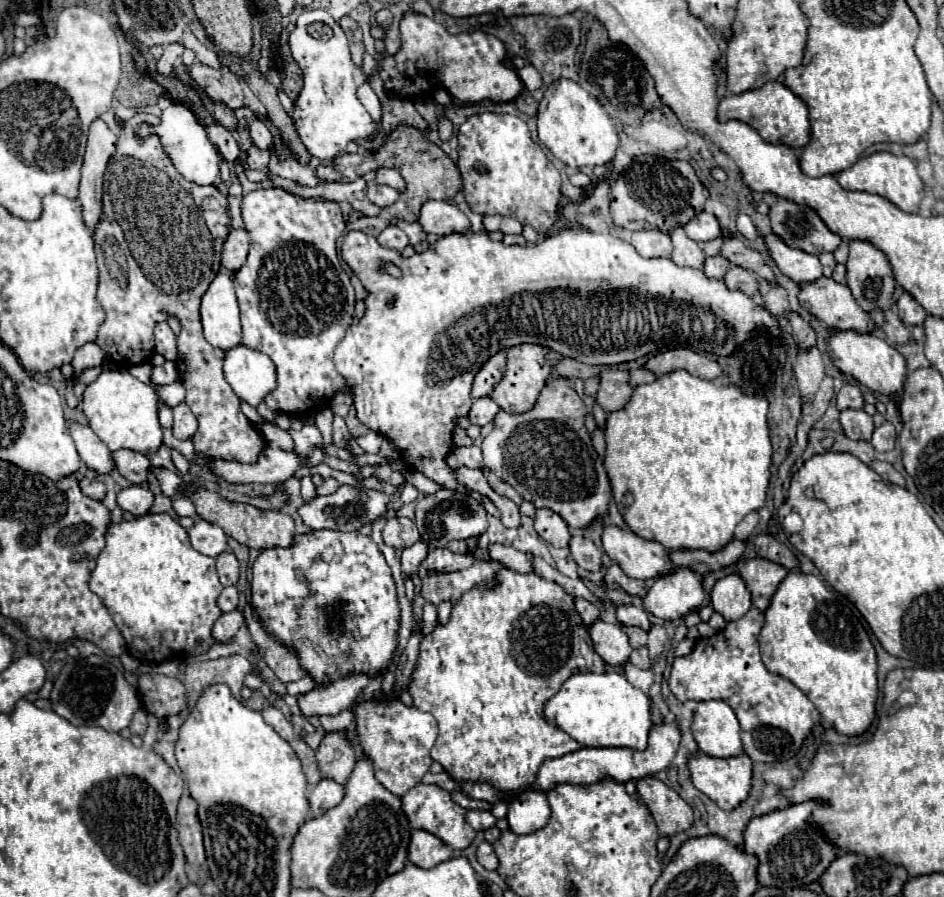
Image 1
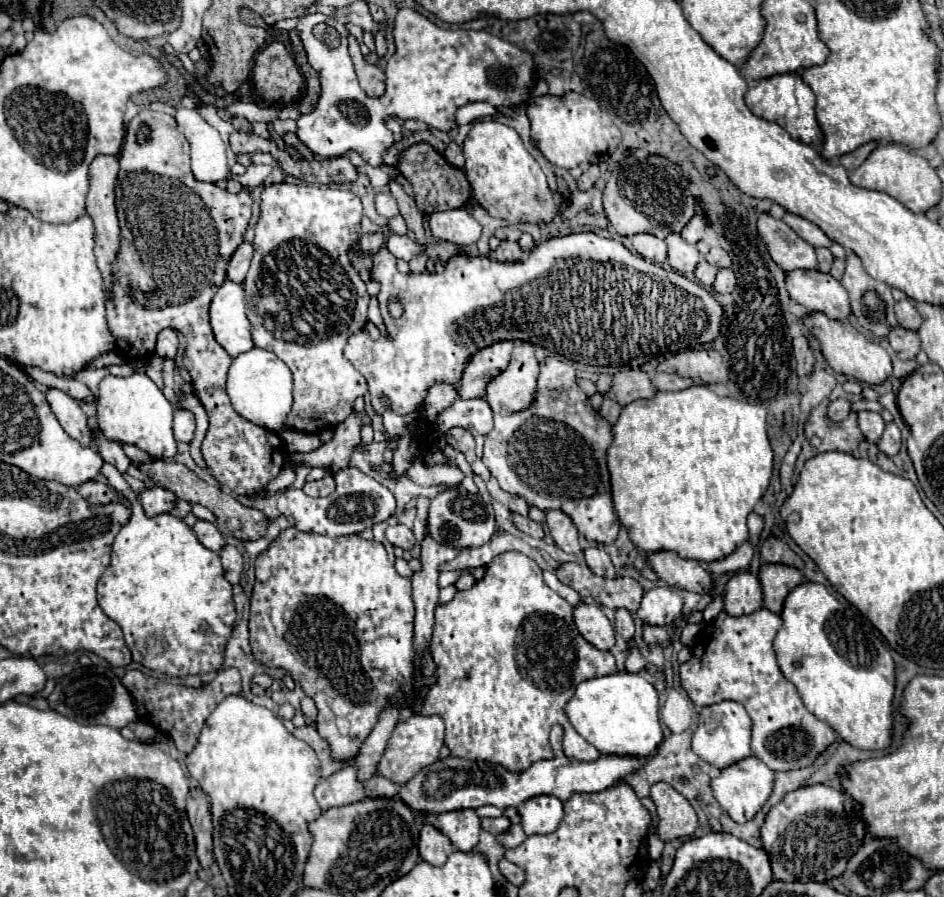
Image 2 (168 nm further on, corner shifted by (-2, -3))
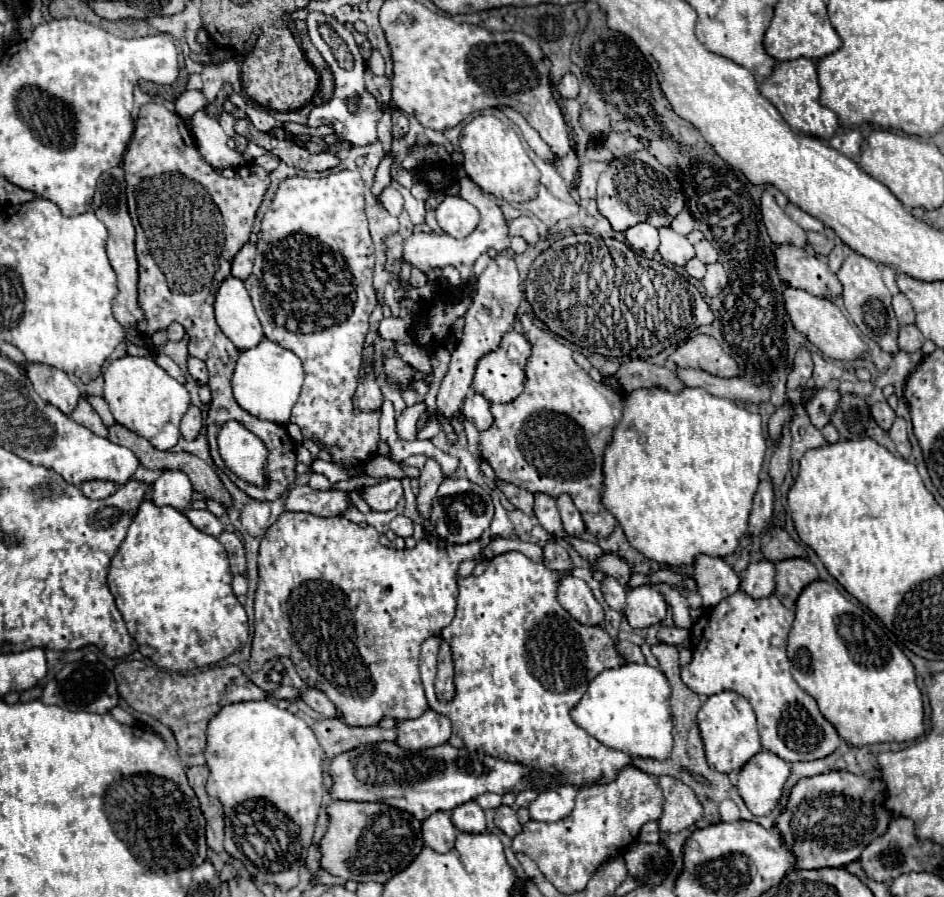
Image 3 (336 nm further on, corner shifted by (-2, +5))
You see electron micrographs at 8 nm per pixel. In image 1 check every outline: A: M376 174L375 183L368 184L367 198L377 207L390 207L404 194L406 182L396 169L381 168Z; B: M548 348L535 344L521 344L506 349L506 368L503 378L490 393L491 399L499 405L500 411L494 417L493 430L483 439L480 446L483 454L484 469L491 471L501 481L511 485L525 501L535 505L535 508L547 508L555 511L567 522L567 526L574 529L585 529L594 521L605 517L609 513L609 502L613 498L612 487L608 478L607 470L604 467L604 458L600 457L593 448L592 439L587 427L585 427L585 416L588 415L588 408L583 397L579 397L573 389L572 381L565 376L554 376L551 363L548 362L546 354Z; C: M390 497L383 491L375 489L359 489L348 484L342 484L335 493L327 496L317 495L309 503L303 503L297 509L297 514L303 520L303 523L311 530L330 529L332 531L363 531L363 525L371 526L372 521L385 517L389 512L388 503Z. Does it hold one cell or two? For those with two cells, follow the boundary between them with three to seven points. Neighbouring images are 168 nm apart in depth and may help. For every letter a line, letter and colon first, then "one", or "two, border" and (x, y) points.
A: two, border (375, 183), (387, 184), (399, 194)
B: two, border (551, 373), (528, 410), (517, 413), (500, 410)
C: one

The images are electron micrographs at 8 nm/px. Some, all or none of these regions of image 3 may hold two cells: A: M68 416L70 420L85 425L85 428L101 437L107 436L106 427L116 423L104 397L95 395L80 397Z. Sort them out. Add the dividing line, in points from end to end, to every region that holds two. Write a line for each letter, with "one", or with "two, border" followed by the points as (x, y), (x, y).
A: two, border (85, 396), (88, 403), (106, 426)

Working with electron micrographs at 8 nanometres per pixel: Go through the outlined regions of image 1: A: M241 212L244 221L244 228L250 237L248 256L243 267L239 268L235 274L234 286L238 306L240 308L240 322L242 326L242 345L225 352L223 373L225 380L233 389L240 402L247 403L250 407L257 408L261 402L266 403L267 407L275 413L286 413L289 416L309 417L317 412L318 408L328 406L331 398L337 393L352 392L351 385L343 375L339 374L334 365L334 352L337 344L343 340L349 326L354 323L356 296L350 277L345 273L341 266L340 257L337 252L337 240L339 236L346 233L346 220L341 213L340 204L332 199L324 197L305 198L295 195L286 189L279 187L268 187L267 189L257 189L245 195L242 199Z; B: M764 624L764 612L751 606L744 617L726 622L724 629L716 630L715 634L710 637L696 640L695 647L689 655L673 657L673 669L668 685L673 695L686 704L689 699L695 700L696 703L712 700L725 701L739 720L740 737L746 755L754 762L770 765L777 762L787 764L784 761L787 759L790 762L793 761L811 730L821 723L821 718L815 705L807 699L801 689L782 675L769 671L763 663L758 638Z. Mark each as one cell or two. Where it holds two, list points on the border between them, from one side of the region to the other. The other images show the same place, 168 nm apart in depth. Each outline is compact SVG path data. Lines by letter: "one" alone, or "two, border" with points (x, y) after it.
A: two, border (242, 344), (261, 350), (275, 365), (276, 385), (266, 395), (264, 401)
B: one

